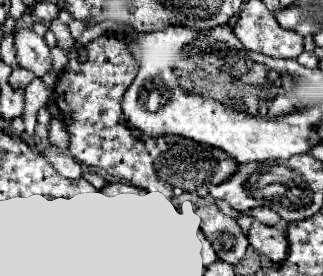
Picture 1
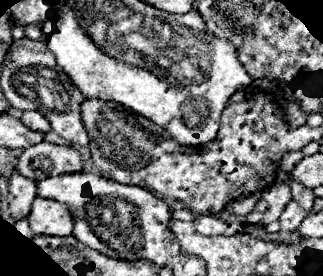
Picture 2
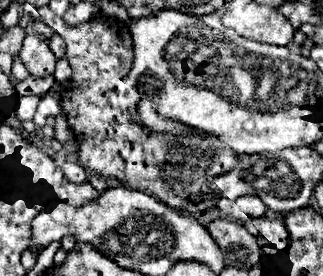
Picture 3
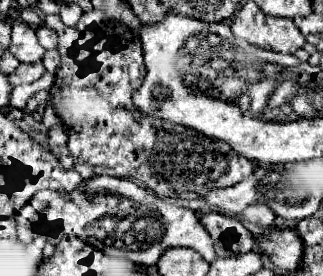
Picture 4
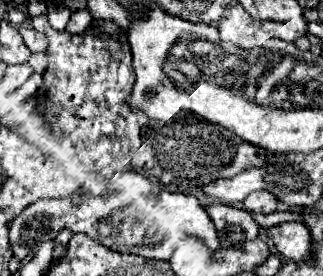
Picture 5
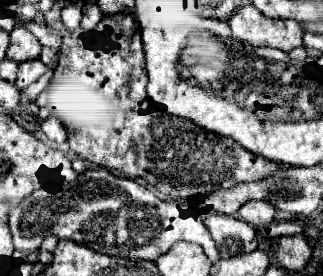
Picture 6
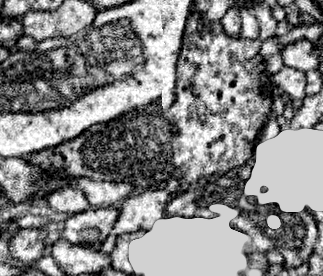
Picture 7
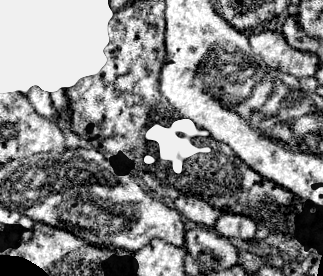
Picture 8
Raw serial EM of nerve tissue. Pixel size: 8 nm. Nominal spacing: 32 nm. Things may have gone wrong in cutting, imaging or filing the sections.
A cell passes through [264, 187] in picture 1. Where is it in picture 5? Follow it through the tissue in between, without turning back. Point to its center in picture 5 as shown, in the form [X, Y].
[298, 179]

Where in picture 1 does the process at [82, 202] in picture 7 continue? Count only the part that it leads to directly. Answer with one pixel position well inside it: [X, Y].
[267, 217]

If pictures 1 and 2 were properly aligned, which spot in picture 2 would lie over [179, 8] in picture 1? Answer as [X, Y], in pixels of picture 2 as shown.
[241, 34]

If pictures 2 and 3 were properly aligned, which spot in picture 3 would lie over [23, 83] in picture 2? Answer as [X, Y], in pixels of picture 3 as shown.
[287, 187]

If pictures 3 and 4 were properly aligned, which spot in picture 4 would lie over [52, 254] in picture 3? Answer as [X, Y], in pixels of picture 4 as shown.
[42, 244]

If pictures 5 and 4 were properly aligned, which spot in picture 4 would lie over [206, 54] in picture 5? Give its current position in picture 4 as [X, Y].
[218, 51]

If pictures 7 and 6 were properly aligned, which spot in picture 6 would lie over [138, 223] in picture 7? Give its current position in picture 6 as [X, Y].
[184, 233]

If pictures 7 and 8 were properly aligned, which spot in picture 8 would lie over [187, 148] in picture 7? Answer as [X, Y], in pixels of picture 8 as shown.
[136, 132]

